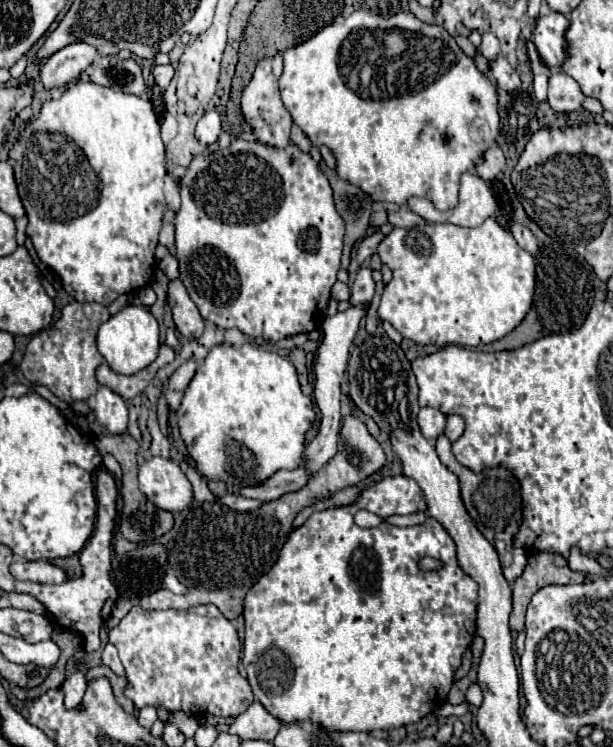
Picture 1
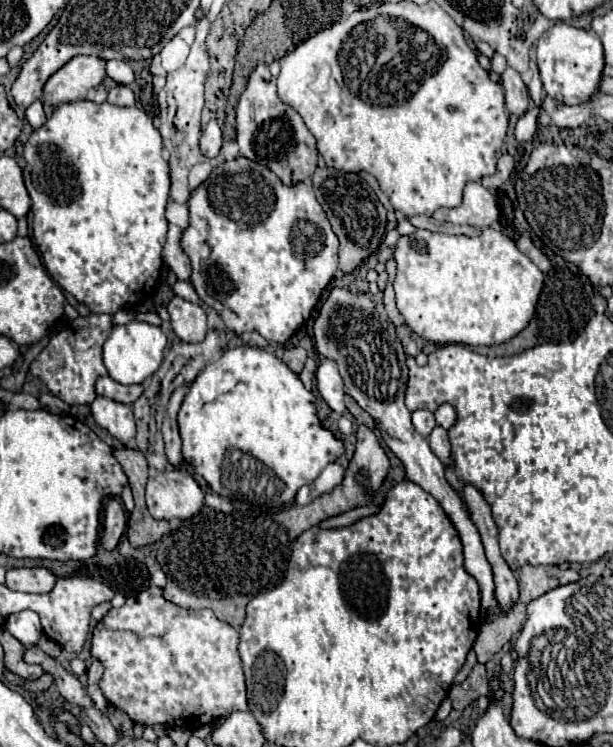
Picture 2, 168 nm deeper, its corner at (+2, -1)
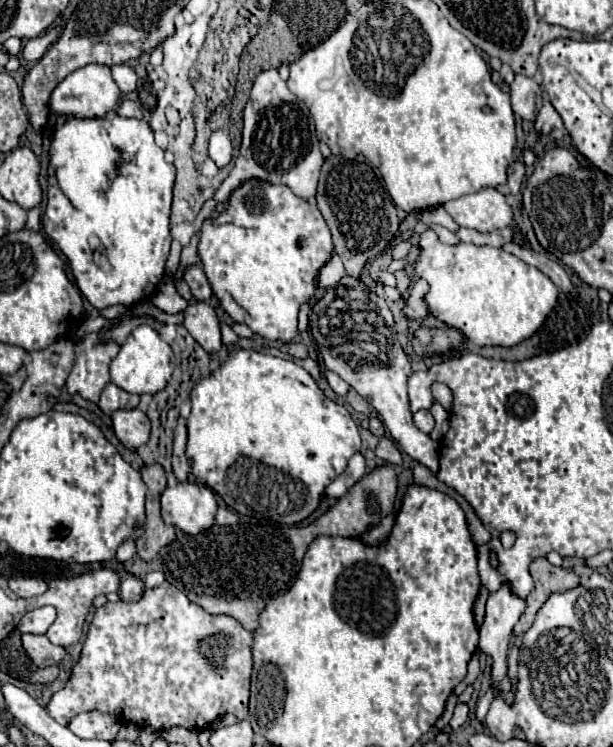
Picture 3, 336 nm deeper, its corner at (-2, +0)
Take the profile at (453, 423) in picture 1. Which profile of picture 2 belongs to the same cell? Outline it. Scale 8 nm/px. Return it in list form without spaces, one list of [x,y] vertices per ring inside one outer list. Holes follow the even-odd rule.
[[[440,404],[434,414],[436,414],[436,422],[438,422],[442,428],[446,428],[446,430],[448,430],[448,428],[454,424],[454,420],[456,420],[456,412],[454,412],[454,408],[452,408],[450,404]]]

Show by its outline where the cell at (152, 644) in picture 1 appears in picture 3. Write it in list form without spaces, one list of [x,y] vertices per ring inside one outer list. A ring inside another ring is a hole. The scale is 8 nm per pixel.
[[[164,581],[160,587],[146,589],[138,601],[106,603],[96,609],[90,623],[82,655],[66,687],[52,695],[48,713],[62,725],[84,711],[104,711],[116,715],[122,723],[152,727],[156,731],[174,725],[202,731],[218,717],[232,713],[238,719],[249,716],[250,671],[252,671],[252,633],[228,615],[210,615],[196,603],[188,601],[182,591]],[[218,637],[224,639],[224,655],[218,659]]]

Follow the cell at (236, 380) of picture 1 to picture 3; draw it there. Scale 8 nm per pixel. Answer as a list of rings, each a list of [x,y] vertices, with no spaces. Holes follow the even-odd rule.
[[[232,349],[226,357],[226,361],[212,371],[208,377],[204,377],[194,389],[192,389],[192,413],[186,419],[188,425],[188,445],[186,445],[186,455],[190,459],[190,467],[192,467],[192,475],[200,481],[206,483],[210,489],[214,489],[228,507],[232,507],[234,511],[242,513],[242,515],[254,515],[260,513],[276,523],[284,523],[284,525],[296,525],[302,519],[306,519],[320,503],[322,497],[322,489],[334,479],[334,475],[340,475],[346,469],[348,459],[360,451],[360,435],[358,435],[358,427],[352,421],[348,409],[344,405],[338,405],[334,401],[330,401],[316,385],[316,381],[310,377],[308,371],[304,371],[300,365],[280,359],[280,357],[272,357],[272,355],[264,355],[256,349]]]

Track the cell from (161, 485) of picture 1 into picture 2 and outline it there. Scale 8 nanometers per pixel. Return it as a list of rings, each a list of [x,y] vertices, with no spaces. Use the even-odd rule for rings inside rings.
[[[166,470],[164,478],[150,478],[146,504],[156,520],[196,516],[204,506],[204,492],[186,470]]]

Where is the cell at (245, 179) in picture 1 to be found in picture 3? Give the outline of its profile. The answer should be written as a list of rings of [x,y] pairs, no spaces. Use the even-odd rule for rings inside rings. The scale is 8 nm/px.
[[[248,179],[236,187],[230,193],[226,209],[202,223],[198,241],[198,257],[202,269],[219,303],[224,295],[230,295],[236,305],[248,311],[254,319],[254,327],[249,327],[251,331],[268,341],[282,343],[288,343],[296,337],[300,305],[314,297],[318,289],[318,271],[330,261],[332,255],[332,233],[316,203],[296,197],[286,185],[274,185],[262,179]]]

